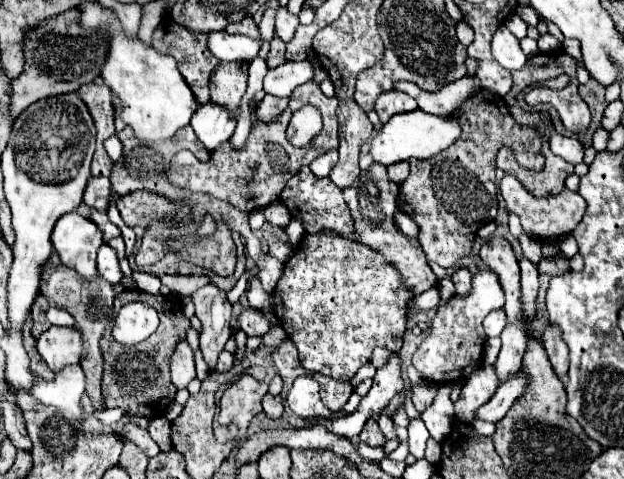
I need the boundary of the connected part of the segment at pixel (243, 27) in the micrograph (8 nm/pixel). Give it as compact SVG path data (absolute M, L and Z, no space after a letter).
M244 17L242 21L238 21L234 25L228 25L226 27L226 33L240 33L240 35L246 35L246 37L252 37L252 39L258 39L260 37L258 27L254 25L252 17Z

